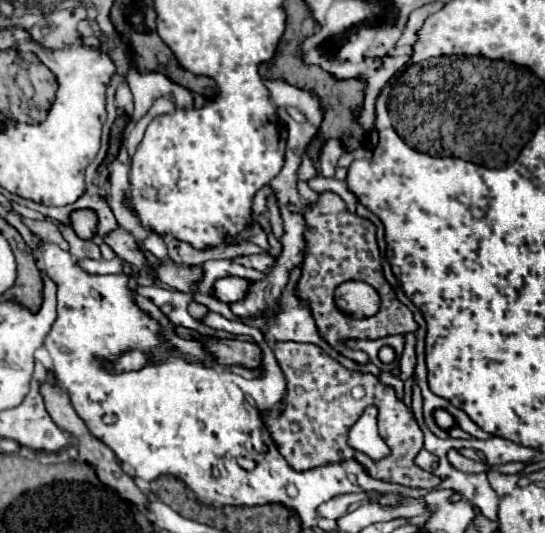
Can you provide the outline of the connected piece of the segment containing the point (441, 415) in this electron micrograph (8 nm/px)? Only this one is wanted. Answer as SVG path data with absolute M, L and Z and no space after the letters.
M444 409L434 411L433 417L435 423L440 425L442 429L450 429L450 427L454 427L454 425L456 425L456 423L454 423L454 417Z

